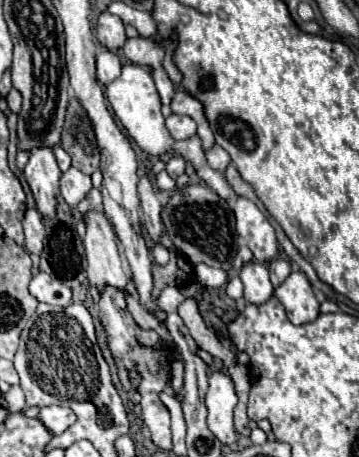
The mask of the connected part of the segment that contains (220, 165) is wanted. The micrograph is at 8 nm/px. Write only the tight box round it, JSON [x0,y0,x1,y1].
[205,145,231,171]

